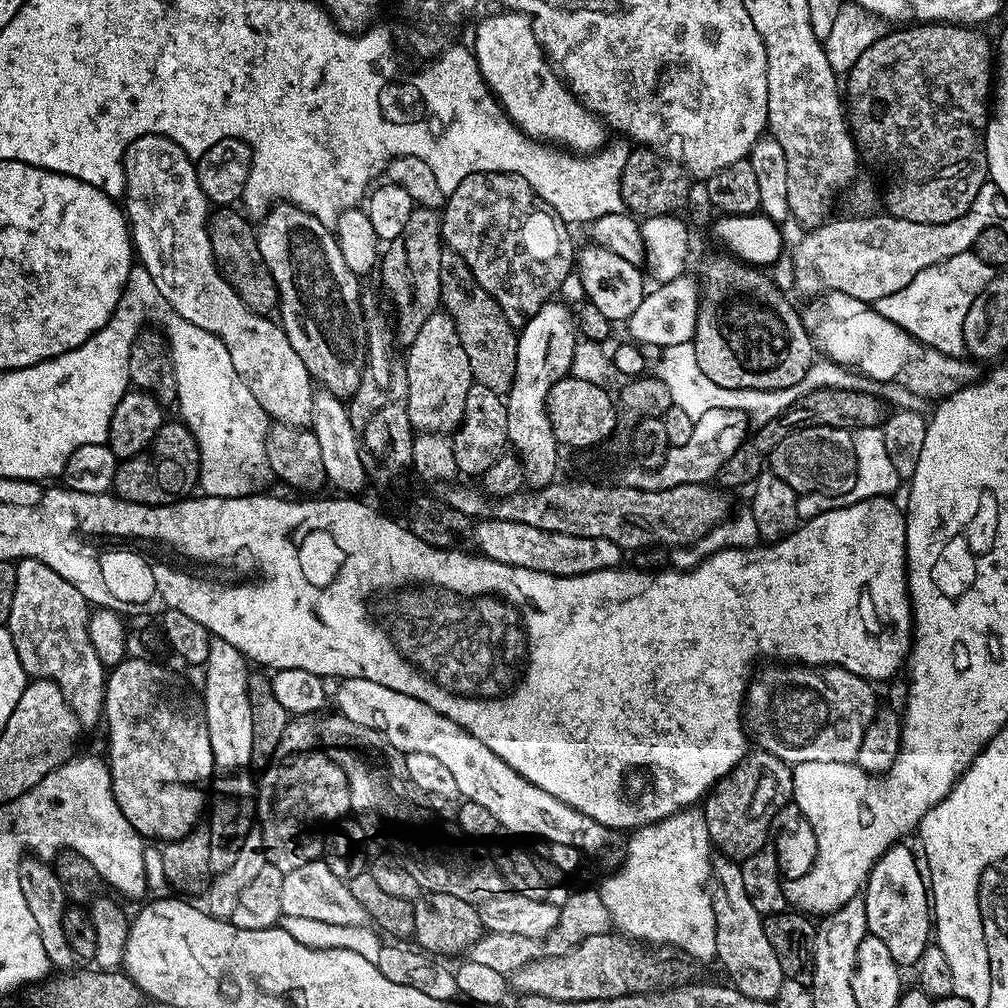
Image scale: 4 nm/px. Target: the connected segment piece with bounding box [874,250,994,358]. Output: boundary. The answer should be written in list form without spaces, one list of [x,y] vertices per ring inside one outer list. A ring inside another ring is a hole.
[[[969,250],[962,254],[954,254],[952,258],[946,258],[934,266],[926,266],[922,274],[914,274],[914,282],[910,282],[910,286],[902,286],[902,290],[894,290],[894,294],[886,294],[886,298],[878,298],[874,302],[874,307],[878,314],[882,314],[882,318],[906,330],[921,344],[937,348],[939,352],[947,356],[960,358],[966,352],[963,340],[963,323],[966,314],[970,311],[971,303],[986,290],[993,275],[992,267],[982,262],[982,258],[978,258],[975,251]]]

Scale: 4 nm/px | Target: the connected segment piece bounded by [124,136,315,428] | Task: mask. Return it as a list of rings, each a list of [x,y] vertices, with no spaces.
[[[140,136],[132,140],[124,151],[126,215],[132,234],[132,246],[139,263],[154,278],[154,286],[158,286],[158,294],[166,298],[166,302],[186,322],[194,322],[194,326],[202,326],[210,334],[217,336],[230,350],[230,362],[234,362],[234,370],[246,382],[250,394],[258,398],[258,406],[277,424],[288,424],[296,428],[311,425],[314,410],[314,381],[306,370],[302,358],[290,346],[290,338],[286,338],[283,327],[275,319],[259,316],[250,310],[234,294],[234,290],[226,282],[226,278],[216,267],[216,259],[210,250],[208,237],[208,221],[210,205],[202,186],[198,186],[198,174],[193,157],[187,156],[170,138],[165,136]]]

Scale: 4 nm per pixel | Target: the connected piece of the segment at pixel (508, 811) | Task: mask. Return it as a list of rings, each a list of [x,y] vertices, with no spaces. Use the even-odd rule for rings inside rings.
[[[343,679],[339,684],[341,685],[336,692],[336,702],[341,715],[350,718],[352,722],[357,722],[360,726],[378,730],[390,742],[390,746],[394,746],[402,753],[417,752],[438,758],[438,762],[442,762],[442,766],[450,770],[450,775],[454,777],[460,796],[464,800],[478,802],[478,806],[486,806],[486,810],[490,810],[490,814],[498,818],[501,829],[505,833],[513,832],[516,836],[537,840],[540,843],[539,855],[551,860],[561,872],[571,874],[578,871],[587,862],[588,856],[593,856],[596,860],[604,860],[611,854],[617,836],[613,829],[594,822],[594,818],[558,802],[554,794],[546,794],[546,790],[538,790],[538,786],[526,782],[522,774],[506,766],[503,756],[494,754],[494,750],[486,750],[486,746],[482,746],[482,742],[474,738],[474,734],[458,726],[458,722],[450,722],[450,718],[443,716],[439,708],[426,706],[426,702],[418,702],[418,698],[410,698],[410,694],[398,694],[398,690],[390,690],[390,686],[378,686],[378,682]]]

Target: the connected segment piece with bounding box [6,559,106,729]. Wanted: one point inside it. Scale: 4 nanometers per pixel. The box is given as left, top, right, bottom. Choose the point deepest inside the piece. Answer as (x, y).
(48, 620)

